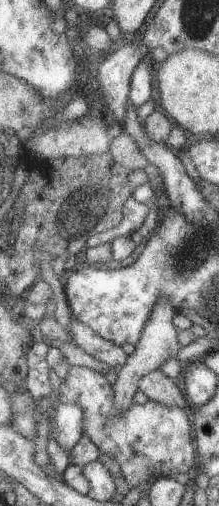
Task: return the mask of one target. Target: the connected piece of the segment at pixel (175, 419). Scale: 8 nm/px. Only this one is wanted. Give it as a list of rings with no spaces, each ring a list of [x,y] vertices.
[[[71,366],[69,376],[59,388],[60,403],[74,402],[84,410],[83,436],[90,438],[105,454],[112,454],[119,465],[129,488],[154,480],[157,477],[174,477],[175,474],[192,473],[192,454],[196,453],[192,442],[192,428],[182,408],[165,406],[152,400],[144,404],[133,403],[122,418],[115,414],[114,387],[104,376],[104,369],[93,370]]]

